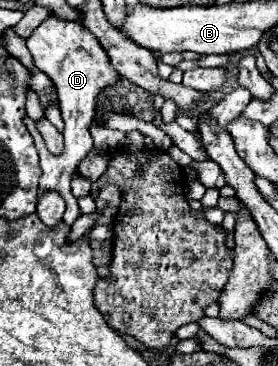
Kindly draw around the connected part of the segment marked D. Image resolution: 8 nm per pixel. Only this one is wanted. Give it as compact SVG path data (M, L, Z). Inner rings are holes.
M47 16L35 30L33 34L27 38L27 48L35 60L35 66L45 72L53 84L57 86L57 94L59 94L59 104L61 104L61 112L63 112L63 122L65 122L65 150L63 154L53 157L48 152L45 142L37 130L36 123L31 118L24 118L27 130L33 137L35 147L40 158L40 167L42 176L39 179L39 190L57 190L63 200L67 204L77 202L77 198L71 194L71 186L69 186L69 178L71 174L77 170L79 162L87 156L87 152L93 148L93 138L89 134L89 126L93 122L95 116L95 102L99 92L109 86L115 84L119 74L117 70L113 70L109 56L105 54L105 50L101 48L99 40L83 26L77 22L69 22L65 18L59 16ZM27 118L33 124L27 124Z

